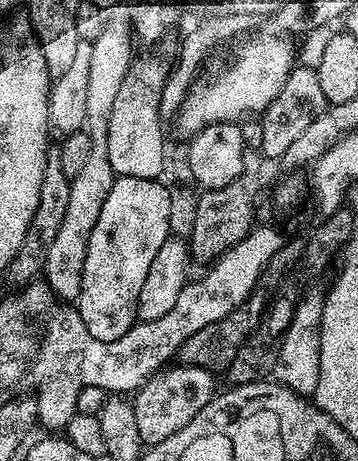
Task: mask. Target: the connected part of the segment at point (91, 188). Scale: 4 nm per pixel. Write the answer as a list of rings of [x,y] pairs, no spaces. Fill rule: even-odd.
[[[109,21],[102,36],[98,36],[98,40],[91,43],[84,130],[90,138],[92,151],[78,174],[70,178],[70,200],[67,201],[66,214],[62,218],[62,224],[59,225],[58,234],[51,243],[49,252],[46,253],[42,271],[43,281],[48,283],[53,294],[68,304],[79,299],[82,268],[86,264],[90,232],[94,230],[94,224],[98,222],[98,212],[102,212],[102,204],[106,204],[106,196],[110,196],[110,188],[118,177],[110,168],[110,160],[106,156],[106,132],[110,124],[110,111],[114,109],[114,99],[118,97],[118,88],[122,85],[122,80],[126,80],[126,72],[134,57],[132,42],[134,43],[134,38],[127,21]]]

